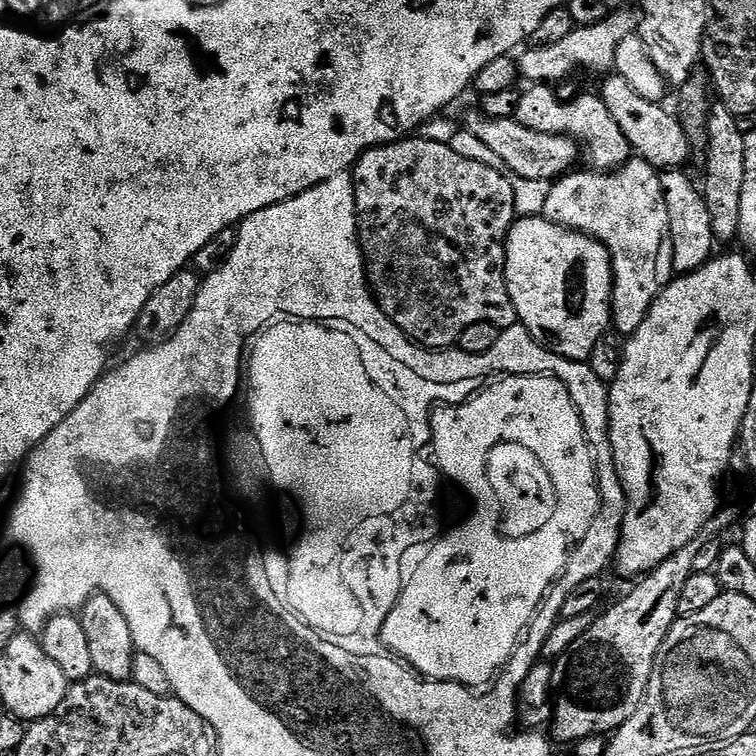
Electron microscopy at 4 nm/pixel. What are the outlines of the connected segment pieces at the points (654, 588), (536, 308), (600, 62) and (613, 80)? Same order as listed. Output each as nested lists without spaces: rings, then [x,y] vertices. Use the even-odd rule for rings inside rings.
[[[698,535],[682,546],[655,572],[643,577],[625,600],[618,601],[609,612],[601,611],[590,630],[555,661],[550,725],[553,737],[556,735],[569,746],[591,736],[607,737],[640,709],[658,650],[678,619],[682,586],[686,586],[686,578],[697,567],[698,550],[702,550],[705,542],[705,537]]]
[[[543,215],[520,216],[508,232],[508,241],[504,243],[504,277],[508,283],[508,293],[514,302],[517,321],[523,324],[525,330],[542,347],[547,348],[549,352],[553,352],[555,356],[561,356],[567,360],[575,360],[577,362],[587,361],[592,355],[594,346],[598,346],[600,339],[609,335],[612,322],[612,259],[606,250],[606,246],[599,244],[594,237],[587,236],[584,232],[573,232],[571,228],[558,226],[554,222],[544,219]]]
[[[632,10],[609,11],[608,17],[602,22],[586,28],[575,28],[569,36],[562,38],[562,42],[556,42],[554,46],[529,47],[528,53],[518,60],[519,75],[532,84],[548,84],[552,80],[567,81],[576,71],[611,73],[616,66],[618,46],[622,46],[626,38],[637,35],[637,32],[637,13],[632,13]]]
[[[612,74],[605,80],[608,81],[598,89],[598,95],[604,101],[606,110],[610,110],[610,118],[618,122],[618,130],[626,134],[633,153],[639,159],[654,165],[657,170],[683,169],[683,164],[689,163],[690,149],[686,134],[680,125],[679,115],[671,111],[668,113],[663,108],[663,103],[634,94],[634,89],[630,87],[630,82],[626,82],[626,78]]]

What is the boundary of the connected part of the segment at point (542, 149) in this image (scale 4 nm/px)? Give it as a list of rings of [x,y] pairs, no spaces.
[[[475,115],[469,118],[468,124],[466,124],[467,131],[473,132],[485,144],[487,155],[489,157],[497,156],[501,160],[499,163],[516,180],[555,182],[577,167],[578,144],[571,137],[551,136],[545,132],[532,131],[522,126],[514,118],[511,120],[490,120],[483,115]]]

